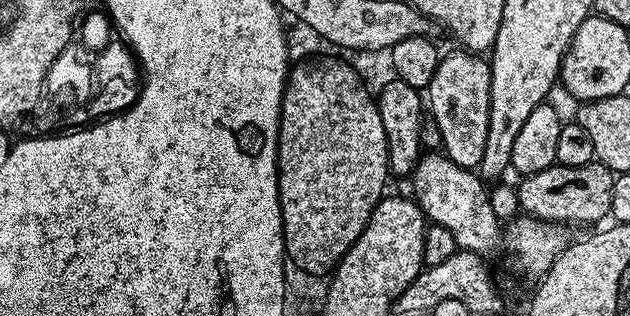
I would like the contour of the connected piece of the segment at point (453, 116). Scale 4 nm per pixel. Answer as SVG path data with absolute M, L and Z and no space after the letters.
M456 50L441 59L438 70L434 70L434 78L426 89L426 104L430 109L431 119L438 122L438 130L442 130L443 155L450 157L458 166L479 169L482 162L482 150L486 150L486 134L490 126L490 82L492 70L489 61L483 55L473 54L467 50Z

